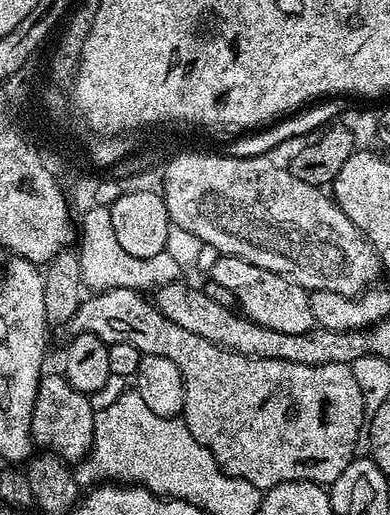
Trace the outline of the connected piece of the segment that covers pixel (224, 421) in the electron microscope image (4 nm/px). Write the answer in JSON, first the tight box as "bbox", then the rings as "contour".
{"bbox":[70,288,365,490],"contour":[[[114,288],[108,292],[96,292],[88,295],[86,299],[80,303],[77,314],[70,321],[70,327],[75,327],[76,333],[88,332],[97,338],[101,338],[106,344],[116,344],[117,342],[129,342],[129,346],[137,346],[137,350],[144,356],[160,356],[161,358],[169,358],[177,366],[177,370],[181,370],[181,378],[183,379],[183,389],[185,390],[185,398],[183,399],[183,410],[181,419],[187,425],[189,434],[193,434],[193,438],[197,438],[197,442],[201,442],[201,446],[205,446],[213,454],[213,458],[219,463],[219,467],[227,473],[228,476],[236,476],[245,482],[249,482],[253,486],[257,486],[260,490],[266,490],[284,484],[285,482],[293,482],[294,480],[308,480],[314,484],[330,486],[332,482],[341,474],[341,470],[345,470],[345,466],[349,466],[349,462],[356,459],[355,443],[359,440],[359,431],[361,433],[365,428],[365,416],[363,420],[363,411],[365,405],[363,403],[363,384],[361,380],[351,373],[352,369],[345,364],[326,364],[325,366],[305,366],[297,362],[289,362],[288,360],[257,360],[254,356],[242,356],[236,352],[230,352],[224,348],[218,348],[213,342],[209,342],[205,338],[197,338],[197,334],[189,334],[189,330],[185,330],[181,326],[177,326],[177,322],[169,322],[169,318],[165,318],[165,314],[161,314],[161,310],[150,299],[147,300],[142,291],[134,288]]]}

